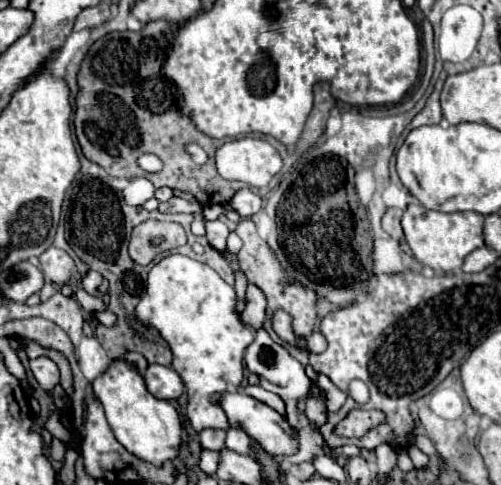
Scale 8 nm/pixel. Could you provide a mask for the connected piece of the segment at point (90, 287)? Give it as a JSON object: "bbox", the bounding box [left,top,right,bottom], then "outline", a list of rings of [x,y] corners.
{"bbox":[81,271,103,295],"outline":[[[87,271],[87,275],[83,275],[83,279],[81,279],[81,283],[83,283],[83,289],[87,291],[87,293],[91,293],[91,295],[95,295],[95,291],[97,291],[97,287],[99,287],[99,283],[103,281],[103,277],[97,273],[97,271]]]}

